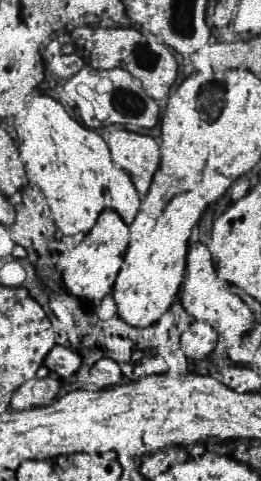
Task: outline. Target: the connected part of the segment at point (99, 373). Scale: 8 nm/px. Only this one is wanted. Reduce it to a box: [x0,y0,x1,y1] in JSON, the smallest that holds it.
[90,358,120,389]

